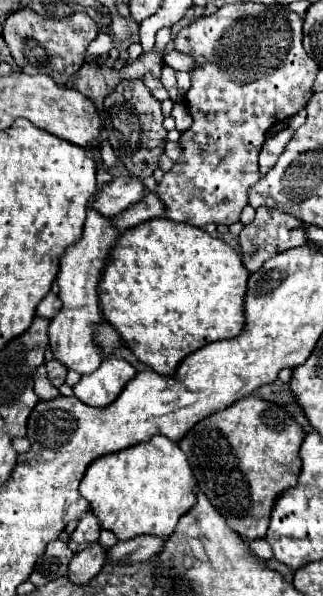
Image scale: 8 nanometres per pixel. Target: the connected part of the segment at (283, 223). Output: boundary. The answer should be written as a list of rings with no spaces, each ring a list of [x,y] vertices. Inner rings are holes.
[[[257,209],[255,221],[245,225],[241,235],[239,235],[239,247],[241,247],[241,259],[243,265],[249,269],[249,273],[255,273],[261,269],[261,265],[275,257],[277,253],[289,249],[289,247],[299,247],[307,243],[305,235],[305,225],[301,221],[295,221],[295,217],[287,217],[285,213],[277,213],[277,209]]]

